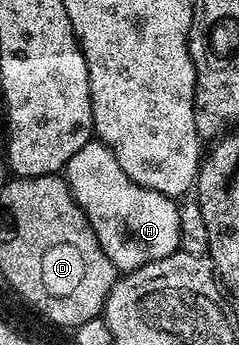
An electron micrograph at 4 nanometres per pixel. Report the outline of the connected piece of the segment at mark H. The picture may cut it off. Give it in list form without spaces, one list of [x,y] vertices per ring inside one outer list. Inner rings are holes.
[[[91,140],[84,144],[84,148],[68,160],[64,177],[115,271],[135,270],[144,264],[152,264],[152,260],[164,260],[164,256],[179,253],[179,203],[167,194],[133,182],[128,172],[120,168],[120,160],[116,160],[101,141]]]

